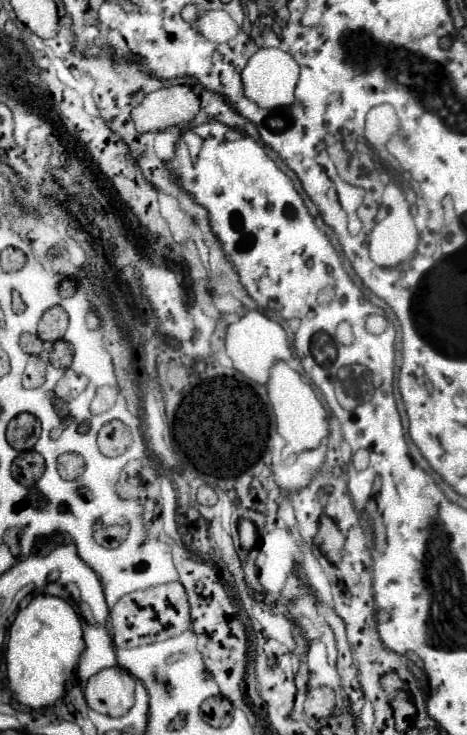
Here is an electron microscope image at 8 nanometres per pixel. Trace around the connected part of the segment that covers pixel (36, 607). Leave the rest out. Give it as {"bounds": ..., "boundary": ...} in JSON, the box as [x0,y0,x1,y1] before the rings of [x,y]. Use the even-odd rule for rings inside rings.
{"bounds":[6,596,82,710],"boundary":[[[34,596],[30,604],[18,612],[8,634],[6,674],[16,700],[34,710],[52,706],[64,694],[82,650],[82,622],[76,610],[58,596]]]}

